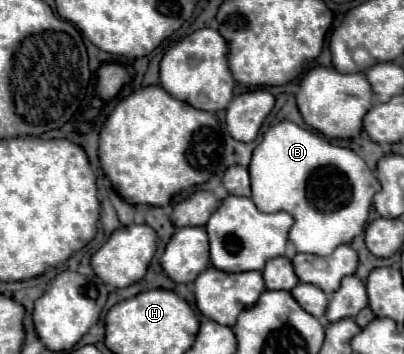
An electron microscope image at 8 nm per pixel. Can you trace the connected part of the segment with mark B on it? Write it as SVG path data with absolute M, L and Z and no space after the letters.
M280 121L264 133L248 171L258 209L288 211L294 217L290 241L296 251L312 255L330 255L338 245L362 235L372 197L380 189L376 175L352 149L332 145L292 121Z

